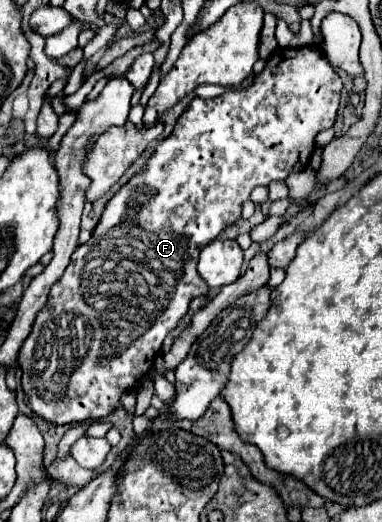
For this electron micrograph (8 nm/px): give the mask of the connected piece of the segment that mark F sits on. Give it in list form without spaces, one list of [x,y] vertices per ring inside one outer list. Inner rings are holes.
[[[301,46],[301,48],[277,48],[273,52],[273,56],[269,58],[269,62],[265,64],[263,72],[255,76],[253,86],[233,92],[227,90],[225,94],[217,96],[217,98],[195,98],[191,102],[191,106],[181,114],[179,122],[175,124],[173,132],[169,138],[165,138],[163,142],[157,144],[155,154],[149,158],[145,170],[141,170],[139,174],[135,174],[105,206],[103,216],[93,232],[93,236],[89,238],[87,244],[81,244],[71,258],[71,264],[67,266],[65,274],[61,276],[59,282],[55,282],[51,286],[49,292],[49,300],[45,304],[45,308],[37,314],[37,320],[33,324],[33,332],[29,334],[29,338],[25,340],[25,344],[21,346],[21,354],[19,354],[19,366],[23,364],[23,390],[27,396],[27,406],[41,418],[53,422],[53,424],[73,424],[73,422],[85,422],[85,420],[99,420],[105,418],[113,408],[119,408],[119,398],[131,390],[133,386],[139,384],[139,380],[149,372],[153,358],[157,356],[157,352],[161,350],[161,344],[165,340],[165,336],[177,326],[177,322],[185,316],[189,302],[197,296],[207,294],[209,286],[205,284],[205,280],[197,274],[197,260],[199,260],[199,252],[203,250],[203,246],[207,246],[209,242],[213,242],[229,224],[239,220],[241,214],[241,204],[243,200],[249,198],[251,190],[255,186],[269,186],[273,180],[285,180],[291,172],[299,172],[305,166],[309,166],[309,158],[311,152],[315,148],[315,136],[325,130],[331,128],[337,116],[337,108],[339,108],[339,94],[341,94],[341,78],[339,74],[333,70],[333,66],[325,60],[325,56],[321,54],[321,50],[317,46]],[[103,342],[111,344],[111,352],[105,352]]]

